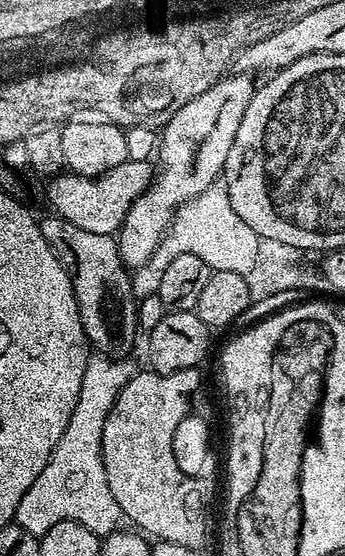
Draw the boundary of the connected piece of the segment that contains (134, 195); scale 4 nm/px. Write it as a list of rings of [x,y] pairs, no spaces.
[[[125,160],[115,170],[107,170],[98,176],[54,175],[45,188],[45,196],[54,213],[67,222],[75,222],[90,234],[107,234],[116,237],[121,224],[127,218],[130,206],[143,195],[152,184],[155,168],[149,160]]]

